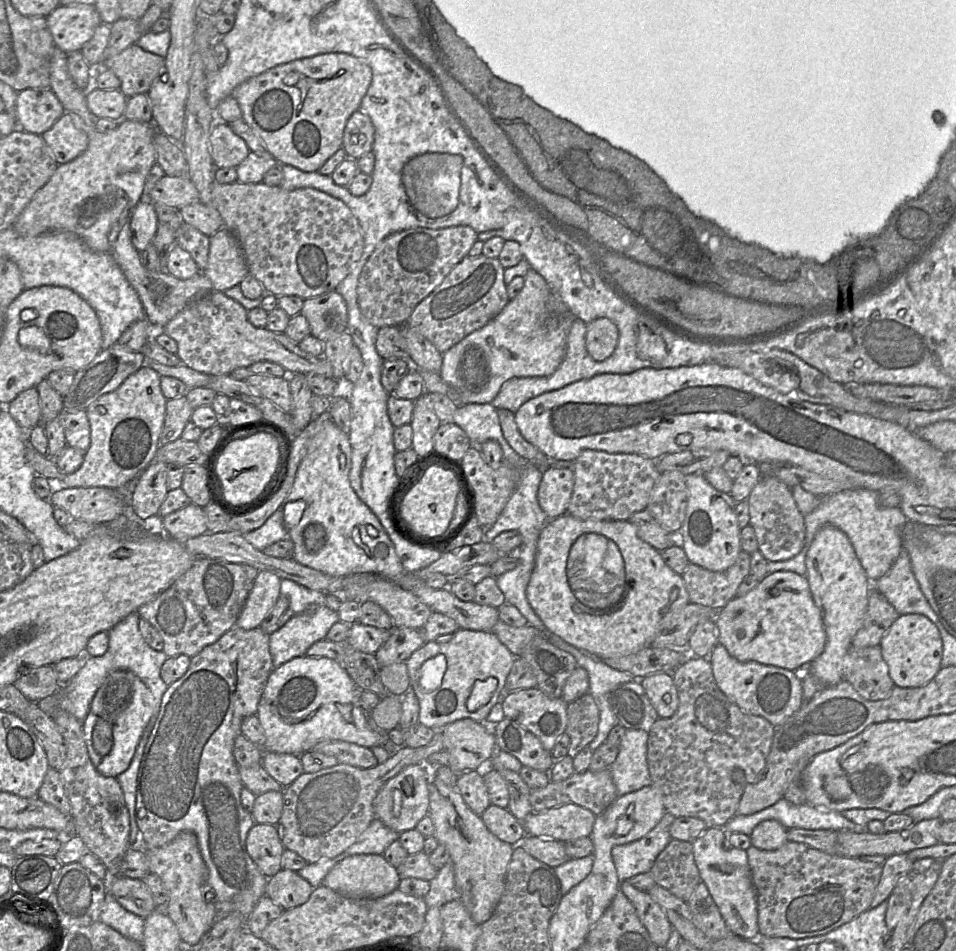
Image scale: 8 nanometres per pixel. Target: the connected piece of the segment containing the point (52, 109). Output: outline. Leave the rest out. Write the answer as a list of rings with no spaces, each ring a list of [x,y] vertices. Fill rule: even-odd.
[[[28,88],[18,92],[15,118],[18,128],[42,135],[65,113],[50,88]]]

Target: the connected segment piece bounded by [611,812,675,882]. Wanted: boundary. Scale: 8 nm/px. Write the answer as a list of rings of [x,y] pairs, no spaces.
[[[666,812],[660,822],[642,838],[612,848],[611,855],[620,882],[651,870],[657,856],[672,840],[669,829],[674,819],[672,814]]]

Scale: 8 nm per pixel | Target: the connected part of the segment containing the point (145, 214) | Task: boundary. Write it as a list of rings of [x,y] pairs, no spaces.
[[[144,199],[137,204],[131,216],[130,230],[134,247],[143,252],[158,230],[158,217],[152,201]]]

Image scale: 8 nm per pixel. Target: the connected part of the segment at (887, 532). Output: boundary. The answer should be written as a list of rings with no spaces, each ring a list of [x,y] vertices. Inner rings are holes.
[[[849,489],[821,496],[818,507],[804,516],[805,539],[802,550],[788,560],[768,561],[768,574],[777,571],[792,571],[806,576],[805,559],[815,535],[822,527],[832,525],[847,535],[870,581],[885,575],[902,550],[901,532],[908,520],[899,507],[882,507],[878,504],[877,498],[878,492],[867,489]]]

